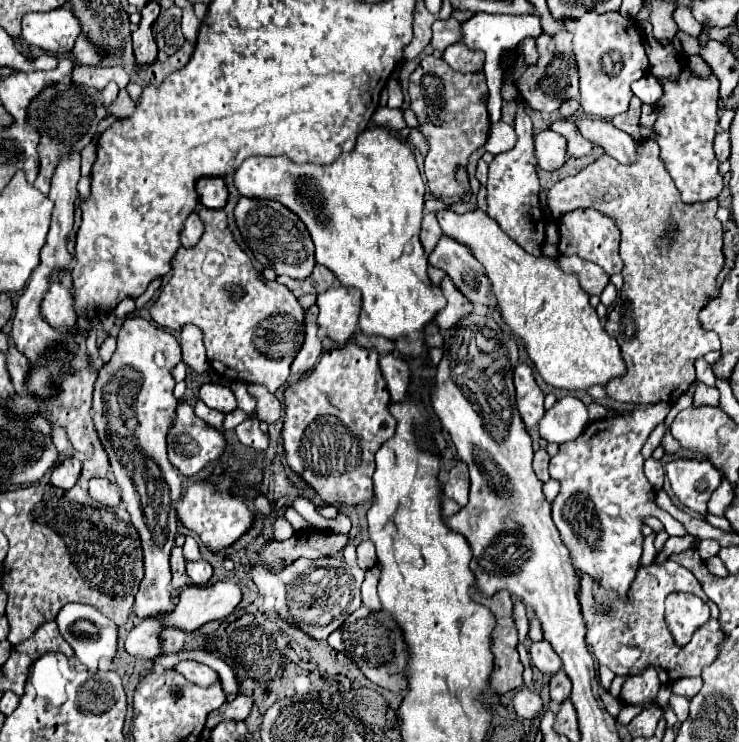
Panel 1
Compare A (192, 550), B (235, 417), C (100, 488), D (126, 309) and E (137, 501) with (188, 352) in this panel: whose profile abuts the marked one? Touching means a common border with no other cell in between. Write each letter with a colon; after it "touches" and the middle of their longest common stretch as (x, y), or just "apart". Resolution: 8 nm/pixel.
A: apart
B: apart
C: apart
D: apart
E: touches (180, 349)

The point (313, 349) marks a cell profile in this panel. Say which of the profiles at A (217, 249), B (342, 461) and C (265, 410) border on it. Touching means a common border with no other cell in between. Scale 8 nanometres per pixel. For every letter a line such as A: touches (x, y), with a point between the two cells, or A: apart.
A: touches (301, 346)
B: touches (313, 366)
C: apart

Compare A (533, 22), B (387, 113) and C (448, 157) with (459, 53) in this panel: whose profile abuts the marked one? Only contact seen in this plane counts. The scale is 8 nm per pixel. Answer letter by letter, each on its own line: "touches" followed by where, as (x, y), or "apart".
A: touches (475, 50)
B: apart
C: touches (457, 70)

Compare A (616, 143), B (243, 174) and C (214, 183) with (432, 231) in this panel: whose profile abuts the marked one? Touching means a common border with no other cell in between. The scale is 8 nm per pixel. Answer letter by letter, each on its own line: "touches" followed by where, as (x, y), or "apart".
A: apart
B: touches (419, 237)
C: apart

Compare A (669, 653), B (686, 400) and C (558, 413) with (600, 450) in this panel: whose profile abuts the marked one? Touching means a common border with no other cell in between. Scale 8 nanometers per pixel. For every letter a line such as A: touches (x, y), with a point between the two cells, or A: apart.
A: touches (629, 590)
B: touches (667, 414)
C: touches (576, 437)

